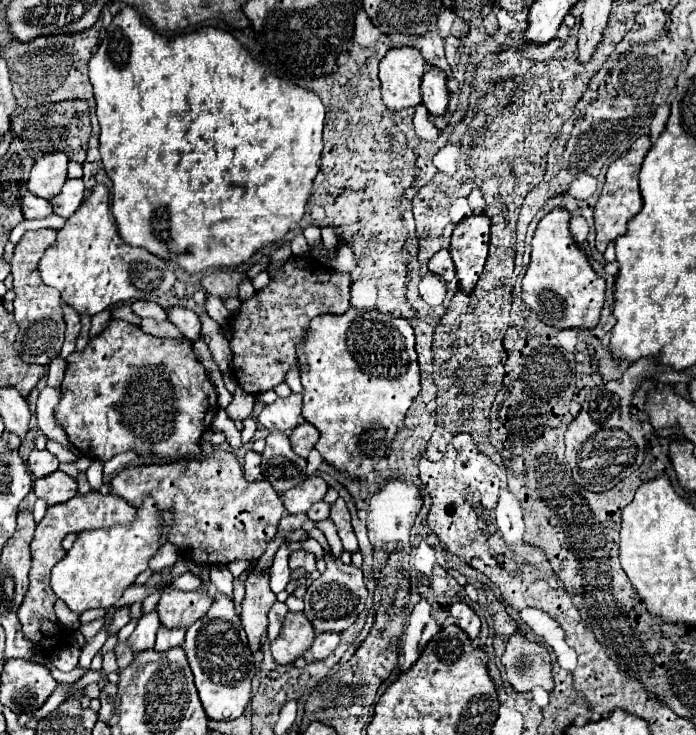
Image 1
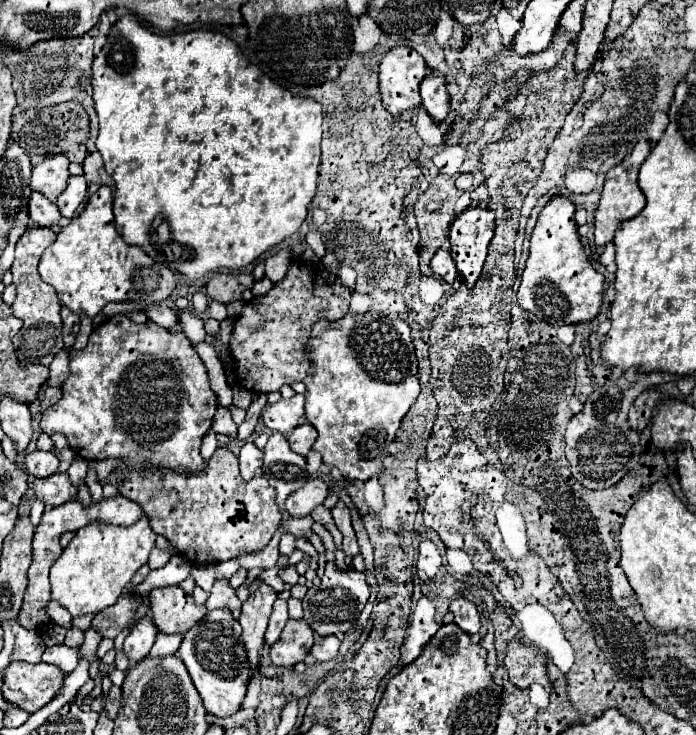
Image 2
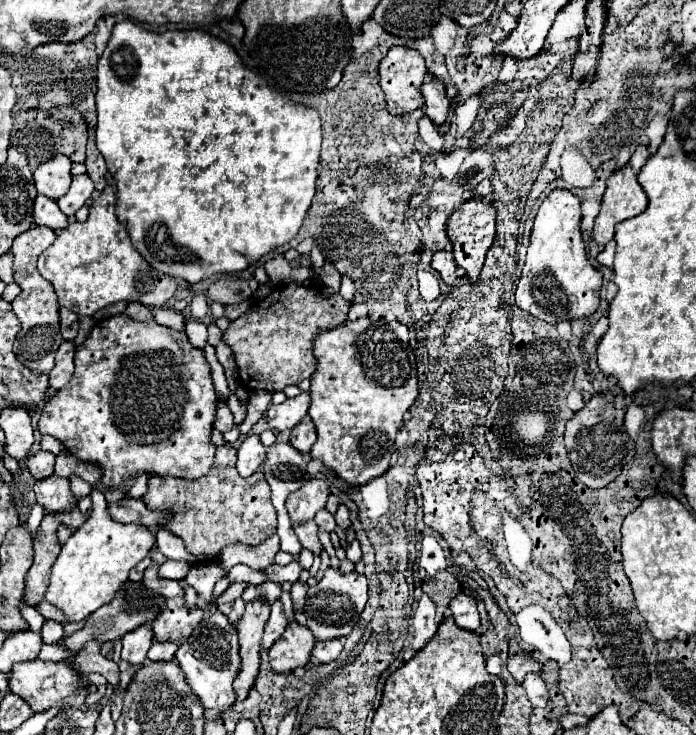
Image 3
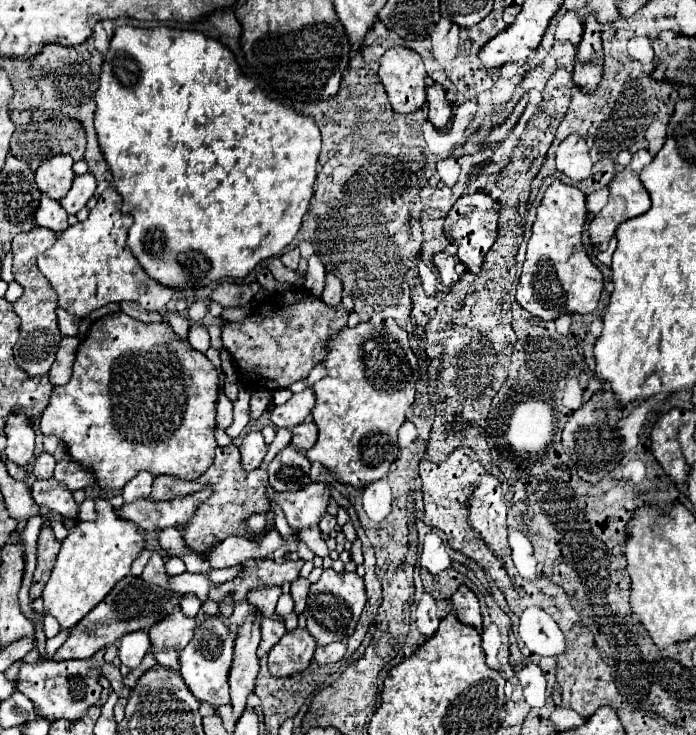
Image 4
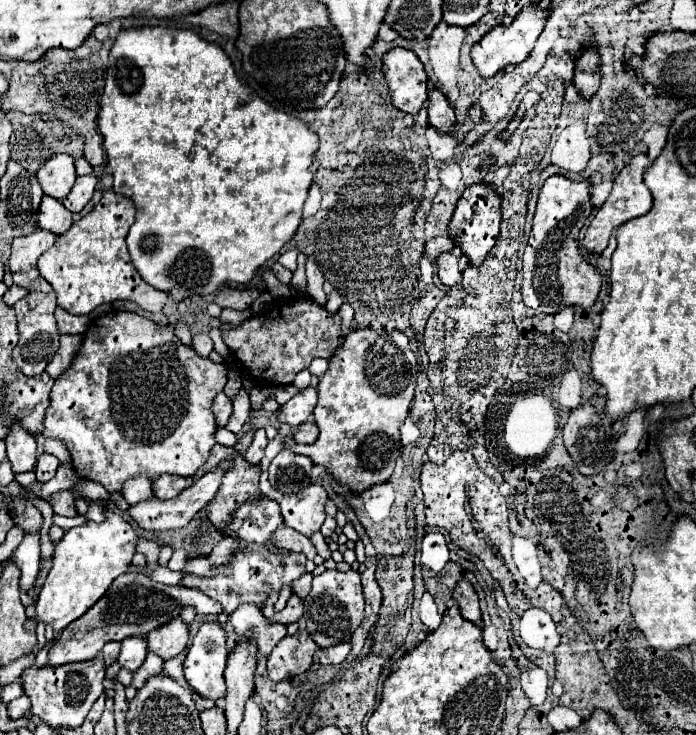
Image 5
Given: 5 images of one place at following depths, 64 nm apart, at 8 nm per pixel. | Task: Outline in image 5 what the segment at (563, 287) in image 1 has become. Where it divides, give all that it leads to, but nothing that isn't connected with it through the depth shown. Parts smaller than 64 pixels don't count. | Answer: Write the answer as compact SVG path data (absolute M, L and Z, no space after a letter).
M550 176L538 198L530 240L524 252L524 280L520 286L522 300L540 314L558 314L562 308L594 306L602 288L600 272L588 264L580 252L580 230L592 212L590 184L572 182L564 176Z

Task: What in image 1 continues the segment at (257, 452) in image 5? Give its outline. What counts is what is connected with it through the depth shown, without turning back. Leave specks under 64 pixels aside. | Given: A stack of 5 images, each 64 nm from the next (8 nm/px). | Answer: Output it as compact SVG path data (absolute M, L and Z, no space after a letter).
M250 450L246 454L246 458L244 458L244 478L248 482L258 480L258 476L260 476L260 460L262 460L262 456L256 454L254 450Z

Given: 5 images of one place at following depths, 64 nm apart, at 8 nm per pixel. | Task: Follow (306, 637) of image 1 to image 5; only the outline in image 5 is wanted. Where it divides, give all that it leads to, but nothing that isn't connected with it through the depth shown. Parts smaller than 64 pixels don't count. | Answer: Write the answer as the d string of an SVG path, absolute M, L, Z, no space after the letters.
M298 630L294 636L284 636L268 656L268 676L274 682L280 682L304 674L312 666L314 652L316 642L306 630Z

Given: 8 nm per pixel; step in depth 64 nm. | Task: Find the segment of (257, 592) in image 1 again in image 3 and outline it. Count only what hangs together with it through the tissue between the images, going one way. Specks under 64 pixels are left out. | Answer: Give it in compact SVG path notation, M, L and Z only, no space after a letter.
M256 598L254 602L246 604L244 616L238 620L238 638L240 638L240 656L242 656L242 670L236 678L236 700L244 700L250 686L258 676L260 666L260 640L264 632L264 624L270 616L270 604L264 598Z

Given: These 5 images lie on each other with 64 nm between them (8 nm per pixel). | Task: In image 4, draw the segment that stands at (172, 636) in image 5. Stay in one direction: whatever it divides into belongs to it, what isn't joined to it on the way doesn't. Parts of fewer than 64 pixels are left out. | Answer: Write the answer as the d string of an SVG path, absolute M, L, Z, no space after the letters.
M176 608L176 612L172 612L172 616L166 616L164 620L160 620L160 624L154 624L148 632L150 632L150 642L156 648L174 648L174 650L182 650L194 634L196 628L196 618L188 618L182 614L182 608Z

